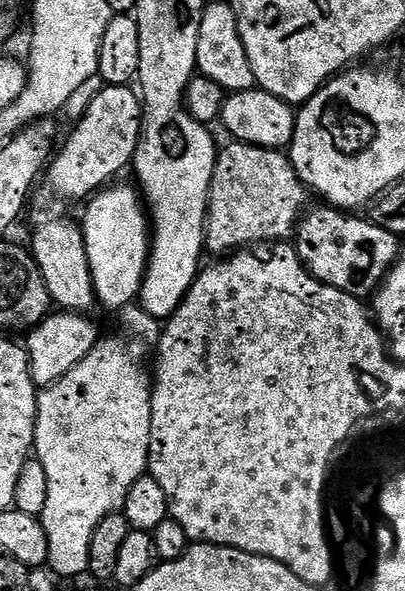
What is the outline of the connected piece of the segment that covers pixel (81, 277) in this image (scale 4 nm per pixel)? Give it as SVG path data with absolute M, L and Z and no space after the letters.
M52 218L36 234L36 240L30 245L30 253L40 266L42 276L48 285L53 303L64 312L88 312L92 305L97 305L96 283L90 272L90 260L86 256L86 240L84 231L68 218Z

